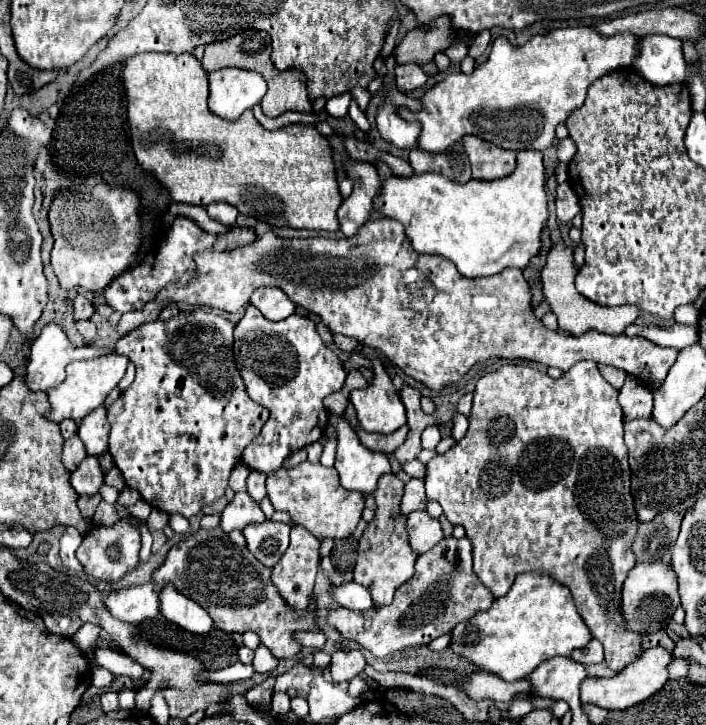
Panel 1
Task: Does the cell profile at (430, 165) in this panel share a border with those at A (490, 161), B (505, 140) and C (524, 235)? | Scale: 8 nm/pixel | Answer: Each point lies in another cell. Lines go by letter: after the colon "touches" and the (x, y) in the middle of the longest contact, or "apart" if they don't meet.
A: touches (467, 159)
B: touches (436, 152)
C: touches (443, 175)

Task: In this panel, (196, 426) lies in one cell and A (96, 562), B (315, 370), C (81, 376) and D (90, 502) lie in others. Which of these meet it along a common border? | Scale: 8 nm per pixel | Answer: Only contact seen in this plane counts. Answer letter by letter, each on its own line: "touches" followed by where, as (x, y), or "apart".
A: touches (134, 489)
B: touches (247, 394)
C: touches (122, 355)
D: apart

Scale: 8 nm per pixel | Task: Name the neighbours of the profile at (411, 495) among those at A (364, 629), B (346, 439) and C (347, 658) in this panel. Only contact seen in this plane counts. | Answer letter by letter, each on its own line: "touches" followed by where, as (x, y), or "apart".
A: apart
B: apart
C: apart

